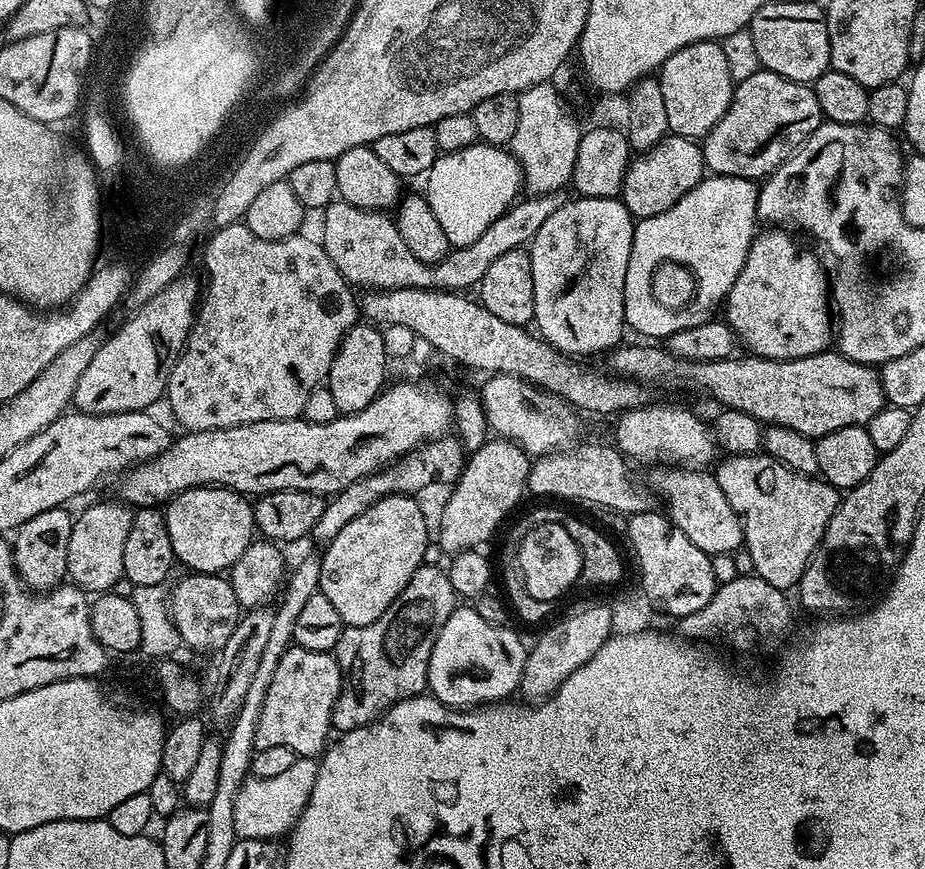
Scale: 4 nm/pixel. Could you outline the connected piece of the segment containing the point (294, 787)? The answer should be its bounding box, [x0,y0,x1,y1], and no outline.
[234,758,319,840]

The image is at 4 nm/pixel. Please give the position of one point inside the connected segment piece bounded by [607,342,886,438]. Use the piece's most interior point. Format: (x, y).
(816, 395)

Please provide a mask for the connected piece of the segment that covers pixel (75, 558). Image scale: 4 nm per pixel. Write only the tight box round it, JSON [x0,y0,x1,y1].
[67,503,133,594]

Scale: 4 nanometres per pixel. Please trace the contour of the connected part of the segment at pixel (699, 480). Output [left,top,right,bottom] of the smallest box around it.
[654,466,744,555]

